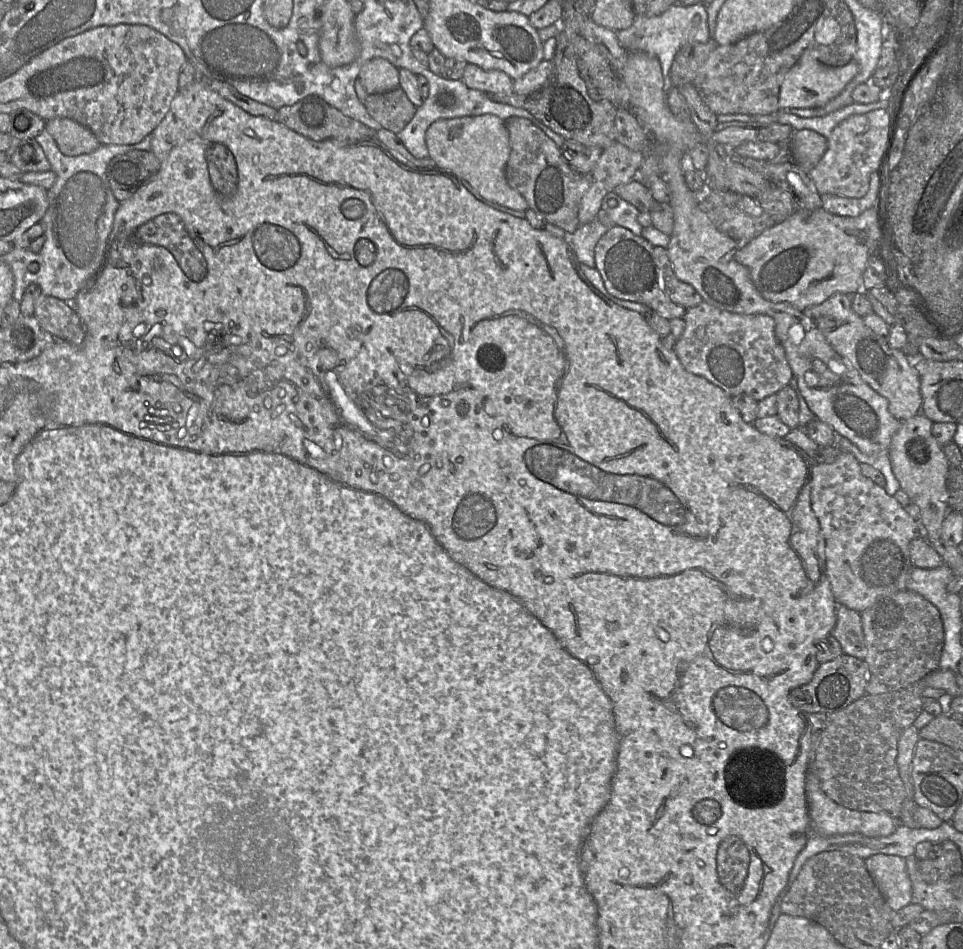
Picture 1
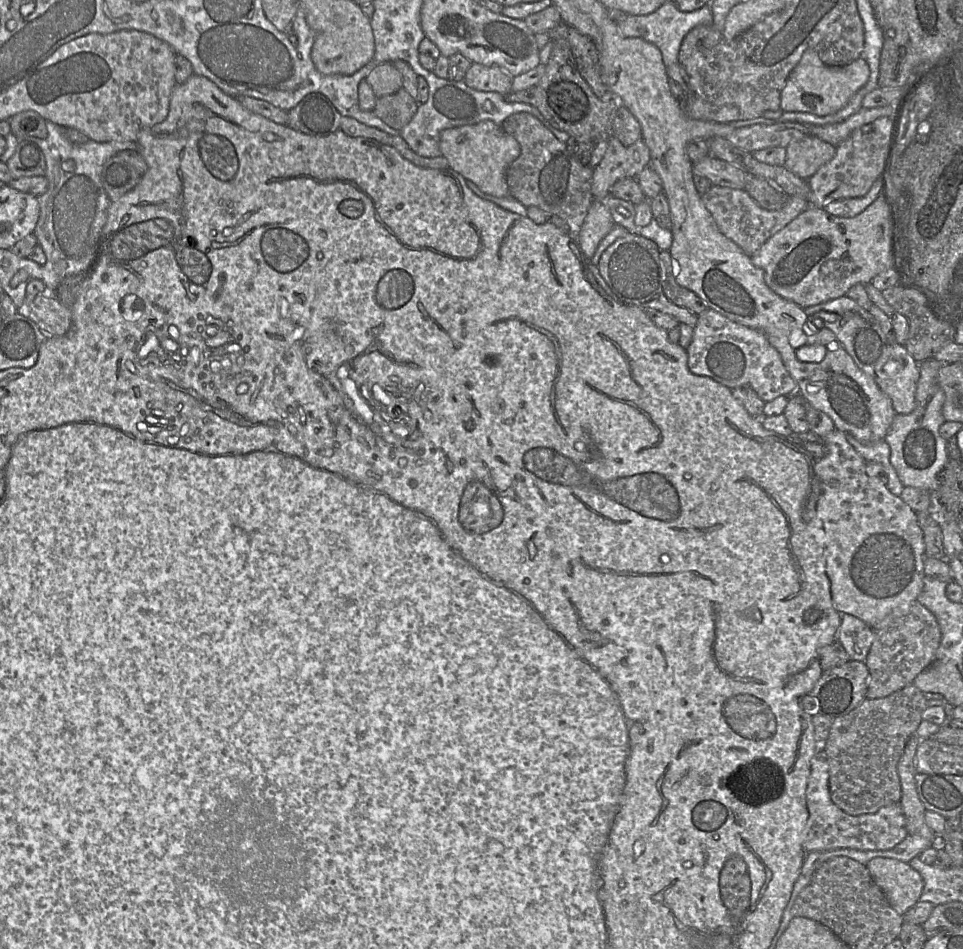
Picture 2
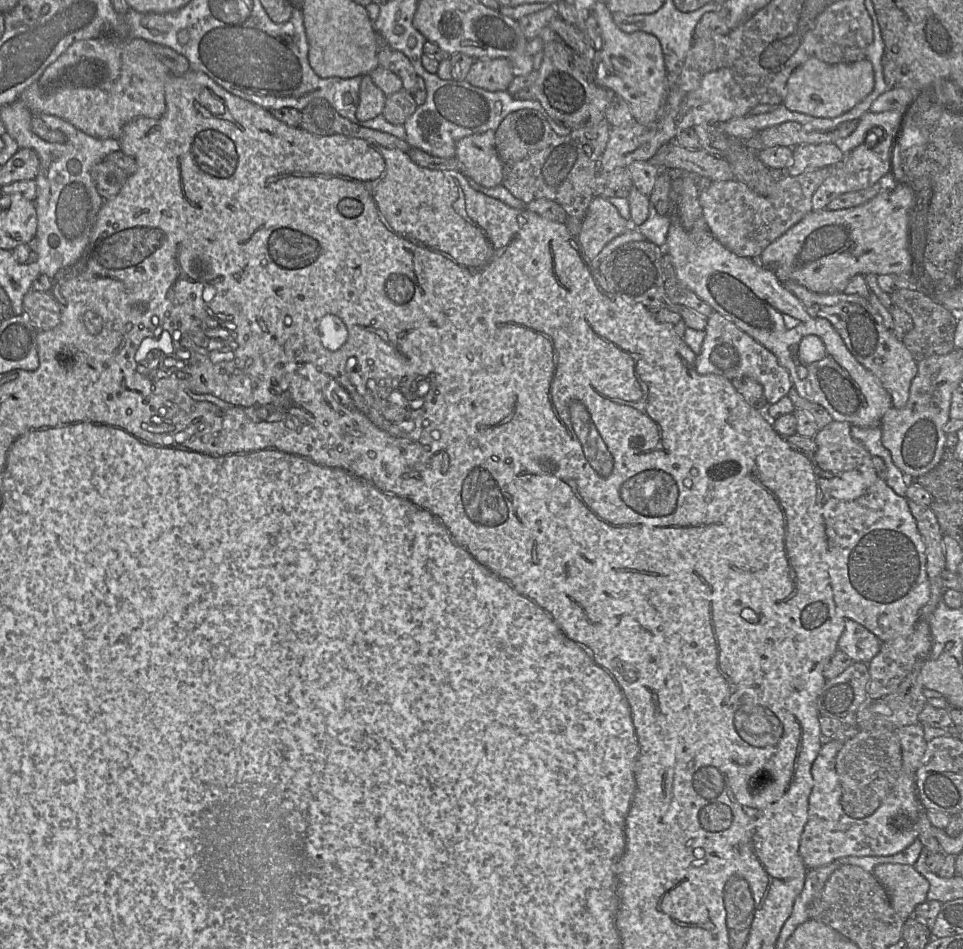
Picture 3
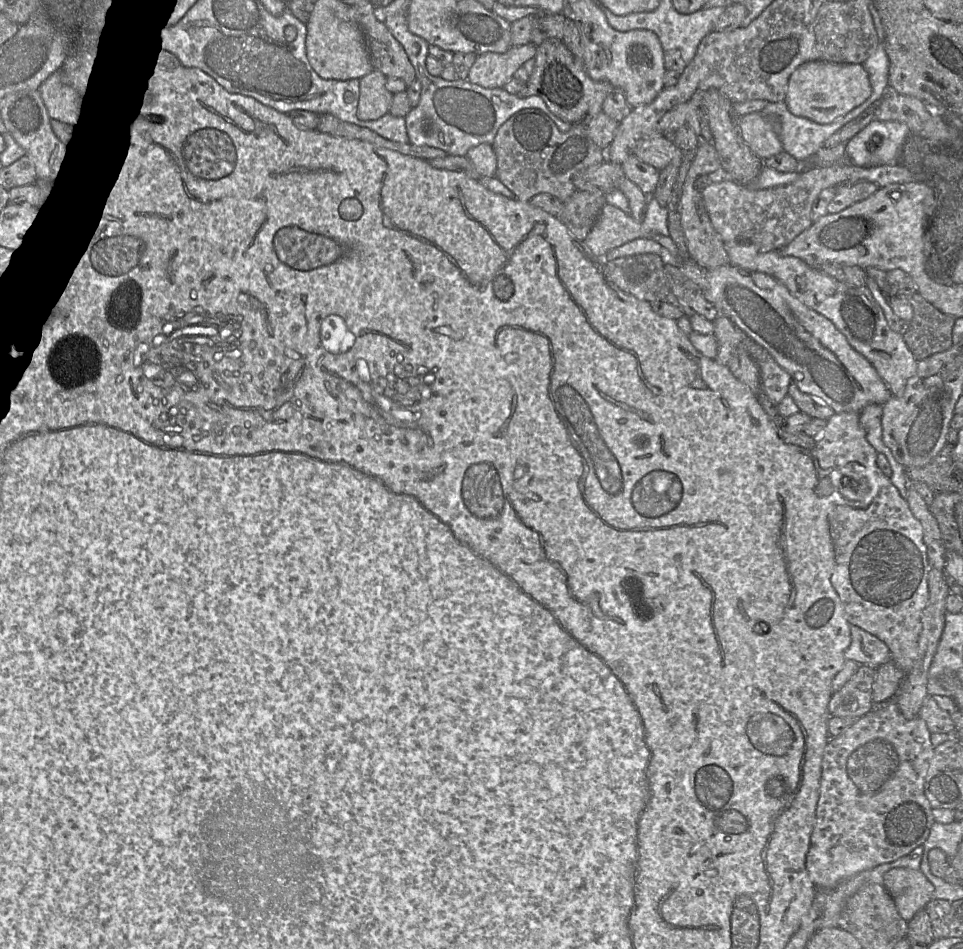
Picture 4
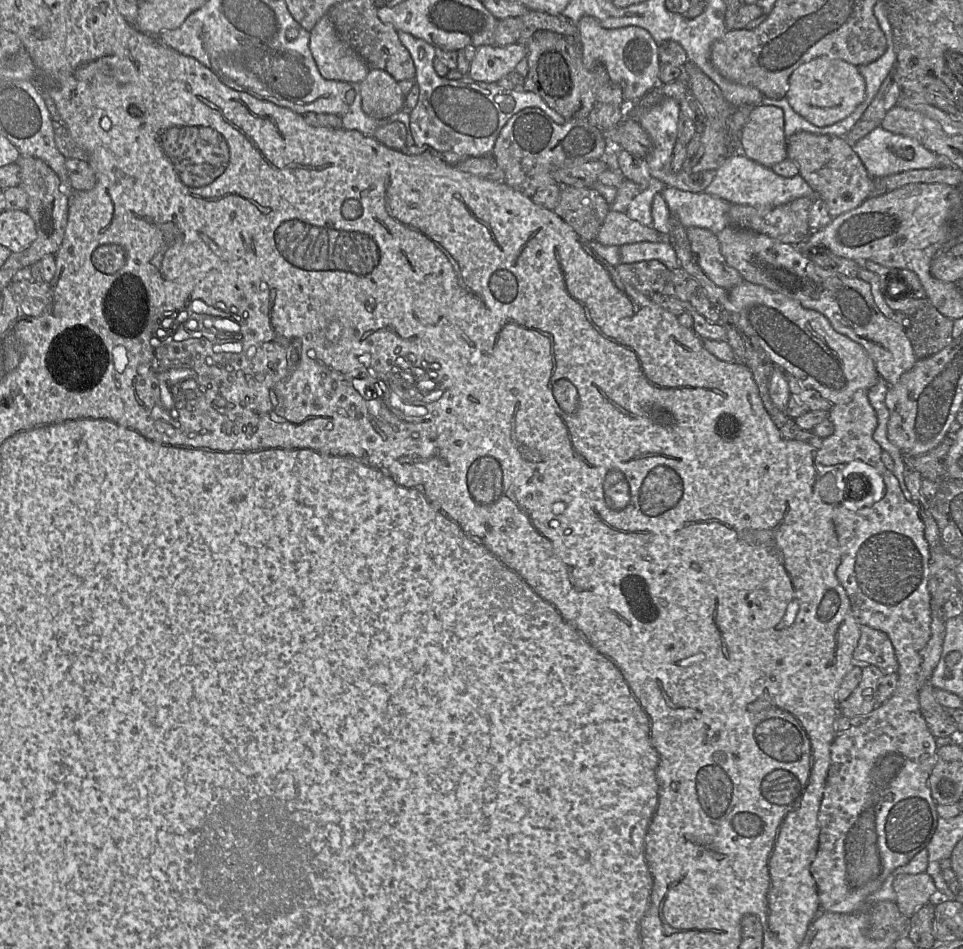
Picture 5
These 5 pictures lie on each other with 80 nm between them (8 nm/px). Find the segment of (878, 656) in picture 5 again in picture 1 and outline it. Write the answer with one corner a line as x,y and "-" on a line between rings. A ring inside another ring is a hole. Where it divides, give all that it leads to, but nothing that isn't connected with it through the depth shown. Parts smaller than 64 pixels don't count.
839,604
836,609
837,621
831,635
841,644
846,655
864,660
867,655
861,613

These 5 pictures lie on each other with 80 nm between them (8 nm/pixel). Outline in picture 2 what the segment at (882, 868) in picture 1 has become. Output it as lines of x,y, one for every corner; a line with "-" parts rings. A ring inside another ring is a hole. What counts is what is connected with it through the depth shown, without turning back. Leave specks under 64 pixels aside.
886,857
871,859
867,868
889,904
899,914
920,901
924,888
921,875
908,863

